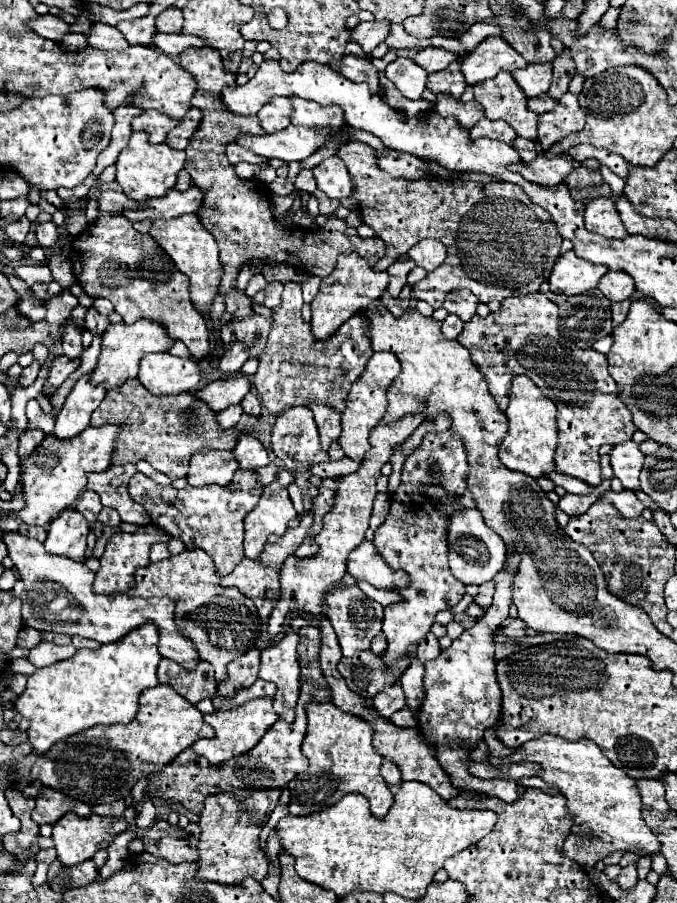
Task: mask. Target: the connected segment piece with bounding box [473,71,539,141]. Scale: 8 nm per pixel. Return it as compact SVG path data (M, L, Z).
M501 71L497 79L473 85L475 101L485 109L485 117L509 123L519 137L537 139L539 115L527 107L525 91L517 85L509 71Z

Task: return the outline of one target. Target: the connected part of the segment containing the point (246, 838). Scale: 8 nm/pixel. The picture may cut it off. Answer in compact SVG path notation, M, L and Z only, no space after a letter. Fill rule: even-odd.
M241 789L235 793L217 793L205 797L205 807L199 815L199 859L197 877L221 885L239 885L245 877L263 881L269 871L269 859L257 839L267 825L271 811L279 803L281 789Z

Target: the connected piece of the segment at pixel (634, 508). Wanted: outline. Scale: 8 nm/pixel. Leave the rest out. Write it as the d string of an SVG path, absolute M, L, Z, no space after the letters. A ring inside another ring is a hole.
M605 491L599 495L601 501L607 501L611 505L617 507L617 511L625 517L625 519L635 519L641 515L641 511L645 509L643 503L635 497L633 491L621 491L621 493L615 493L615 491Z

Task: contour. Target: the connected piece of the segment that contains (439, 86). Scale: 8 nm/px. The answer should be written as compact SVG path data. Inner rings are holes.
M459 61L451 63L445 71L431 73L427 77L427 89L435 95L451 95L451 97L459 99L465 91L465 79L461 79Z

